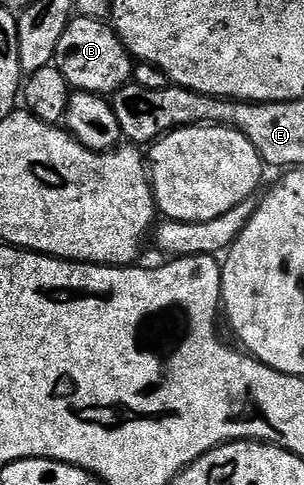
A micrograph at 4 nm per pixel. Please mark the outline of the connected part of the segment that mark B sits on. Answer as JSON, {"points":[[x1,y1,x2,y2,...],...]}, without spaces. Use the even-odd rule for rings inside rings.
{"points":[[74,16,71,17,68,28,64,28,60,44,56,44,56,56,52,65,62,73,64,80,68,80,71,91,83,90,112,96,120,87,131,81,136,62,118,39,113,25,105,21]]}

